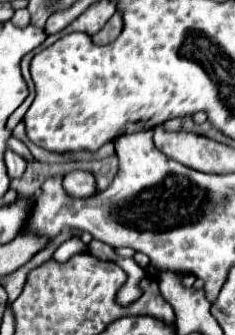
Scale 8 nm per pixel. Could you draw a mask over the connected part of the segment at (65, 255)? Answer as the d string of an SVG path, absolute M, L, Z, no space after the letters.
M72 236L70 240L66 240L66 242L54 252L54 258L60 260L60 262L66 262L68 258L72 258L74 254L84 252L84 250L86 250L86 244L80 240L80 236Z

